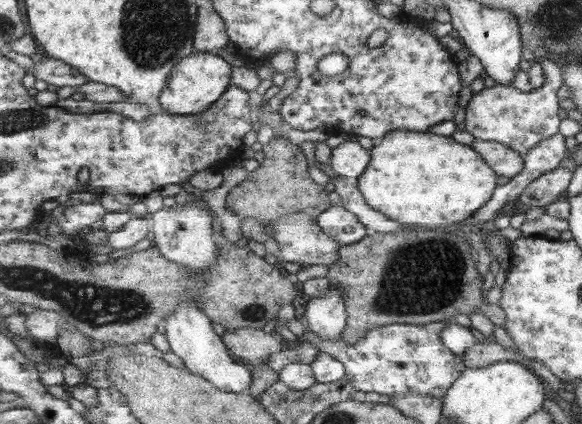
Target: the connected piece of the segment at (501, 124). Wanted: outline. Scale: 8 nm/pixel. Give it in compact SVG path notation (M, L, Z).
M548 43L538 45L531 56L543 64L548 82L542 88L533 88L529 92L522 92L510 85L496 84L493 87L484 87L481 91L472 94L466 106L463 121L465 131L475 139L500 142L520 152L522 156L536 147L545 138L560 132L560 104L558 100L560 88L564 87L564 74L558 61L550 54Z

